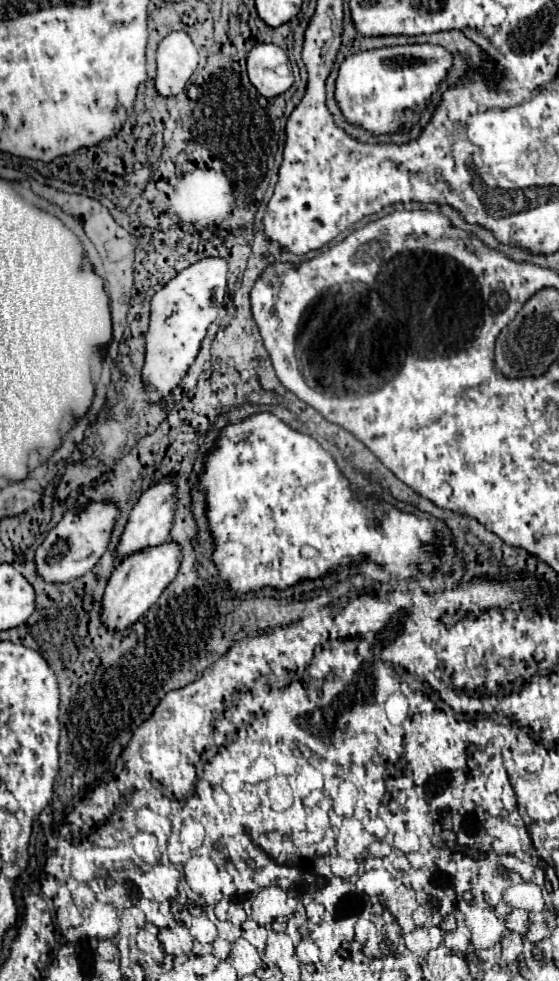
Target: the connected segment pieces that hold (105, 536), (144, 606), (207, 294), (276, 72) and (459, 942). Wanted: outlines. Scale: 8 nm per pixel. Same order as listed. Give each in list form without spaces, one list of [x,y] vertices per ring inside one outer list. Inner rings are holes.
[[[90,502],[86,510],[66,512],[64,518],[50,530],[46,540],[36,550],[36,572],[44,582],[60,584],[72,582],[90,572],[100,556],[106,552],[114,520],[118,518],[118,508],[108,502]]]
[[[164,542],[156,548],[146,548],[126,560],[122,560],[104,590],[104,608],[100,610],[100,620],[104,620],[106,628],[128,628],[132,626],[164,592],[164,588],[174,580],[178,568],[180,568],[180,548],[174,542]]]
[[[204,258],[182,270],[152,296],[150,328],[146,332],[146,362],[142,368],[142,382],[150,402],[164,400],[194,364],[200,342],[224,302],[226,272],[228,264],[224,258]]]
[[[276,44],[254,46],[248,52],[246,68],[252,86],[266,98],[274,98],[294,84],[290,60]]]
[[[457,927],[452,931],[455,935],[455,946],[451,948],[455,954],[465,954],[471,945],[470,938],[472,932],[468,930],[468,927]]]

